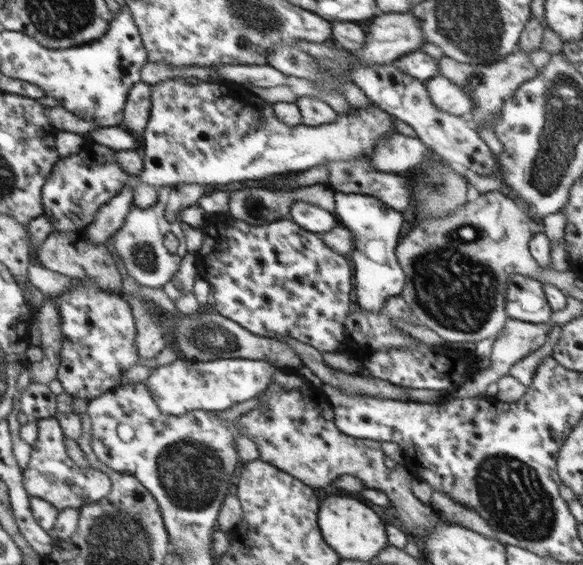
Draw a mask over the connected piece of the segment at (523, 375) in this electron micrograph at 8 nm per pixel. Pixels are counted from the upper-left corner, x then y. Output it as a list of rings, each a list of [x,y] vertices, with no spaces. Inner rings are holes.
[[[551,323],[551,325],[551,332],[549,333],[549,338],[545,342],[545,345],[542,345],[533,353],[529,353],[527,357],[517,361],[517,363],[513,364],[513,367],[509,369],[508,374],[519,380],[526,388],[529,388],[531,385],[533,376],[542,359],[552,356],[552,348],[560,337],[562,325],[560,326],[554,323]]]

